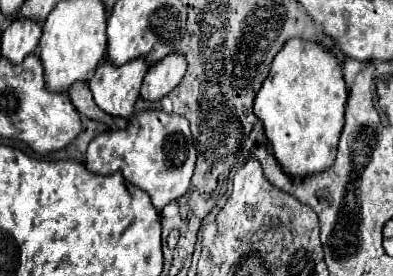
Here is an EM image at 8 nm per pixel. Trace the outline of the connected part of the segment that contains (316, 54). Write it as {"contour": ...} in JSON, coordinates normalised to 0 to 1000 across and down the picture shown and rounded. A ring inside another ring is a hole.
{"contour":[[[740,141],[730,163],[720,163],[720,178],[700,199],[690,257],[649,351],[649,417],[664,431],[674,460],[674,496],[684,511],[690,554],[700,562],[700,576],[730,634],[776,641],[847,598],[858,562],[858,511],[878,446],[878,373],[883,308],[873,286],[873,236],[842,178],[802,149],[761,141]]]}

